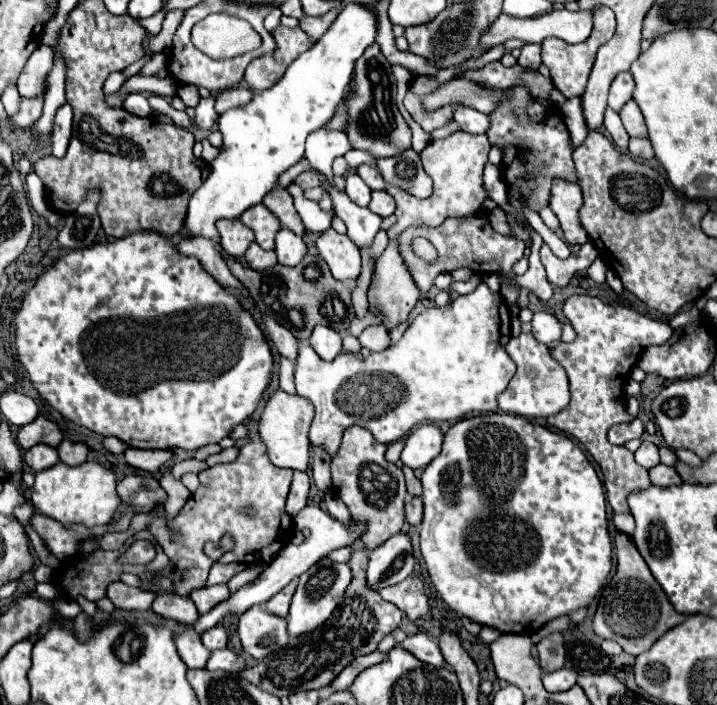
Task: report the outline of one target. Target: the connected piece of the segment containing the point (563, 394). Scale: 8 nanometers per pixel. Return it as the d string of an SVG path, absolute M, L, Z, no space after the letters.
M522 333L508 341L506 353L516 363L518 369L516 369L516 375L512 377L510 385L506 387L506 391L502 391L498 395L500 411L536 419L536 417L554 415L554 413L562 411L564 407L568 407L570 393L568 393L566 371L560 367L560 363L556 363L552 359L550 349L544 343L536 343L536 339L532 339L530 333Z

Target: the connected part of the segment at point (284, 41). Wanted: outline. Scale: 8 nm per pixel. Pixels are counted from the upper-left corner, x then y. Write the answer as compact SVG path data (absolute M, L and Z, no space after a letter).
M278 25L272 31L276 41L276 49L268 55L252 59L246 67L244 81L252 91L264 91L272 87L284 75L288 65L306 49L310 49L316 41L310 39L300 27L289 28Z

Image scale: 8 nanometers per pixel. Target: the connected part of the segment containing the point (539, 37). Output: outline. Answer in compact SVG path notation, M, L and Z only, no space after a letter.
M562 9L562 11L550 11L550 13L528 17L528 19L518 19L518 17L502 13L494 21L494 25L482 35L480 41L482 41L482 45L490 45L490 47L506 43L508 39L522 39L526 43L542 43L546 37L558 37L558 39L564 39L566 43L580 43L580 41L588 39L590 29L592 29L592 13L590 11L574 13L574 11Z

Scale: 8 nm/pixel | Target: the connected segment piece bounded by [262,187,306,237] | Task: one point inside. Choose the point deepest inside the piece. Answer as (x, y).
(279, 202)

